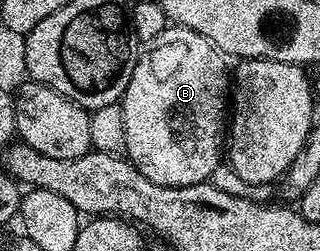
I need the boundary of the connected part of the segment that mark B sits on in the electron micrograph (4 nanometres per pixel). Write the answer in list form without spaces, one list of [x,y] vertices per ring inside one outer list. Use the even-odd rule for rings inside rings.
[[[173,24],[167,25],[164,32],[160,32],[160,36],[156,36],[154,41],[149,43],[150,50],[139,57],[138,63],[134,65],[134,71],[129,78],[128,88],[125,90],[122,101],[122,115],[125,124],[125,153],[128,161],[137,168],[148,180],[152,180],[152,184],[160,184],[161,186],[191,186],[192,184],[200,184],[201,182],[209,182],[213,176],[213,172],[224,158],[224,135],[228,130],[228,66],[226,70],[227,59],[222,51],[215,48],[207,38],[200,36],[200,32],[192,32],[183,26]]]

